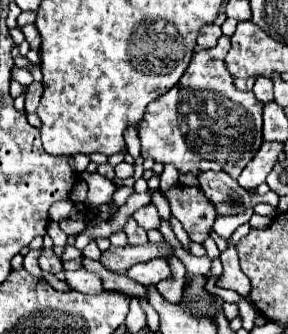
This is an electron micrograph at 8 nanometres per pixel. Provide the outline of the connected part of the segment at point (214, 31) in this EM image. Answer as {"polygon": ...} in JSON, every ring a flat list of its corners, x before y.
{"polygon":[[204,24,202,26,202,32,198,34,198,46,200,48,212,48,212,46,216,46,216,42,218,42,218,38,222,36,222,30,220,30,220,26,218,24]]}

